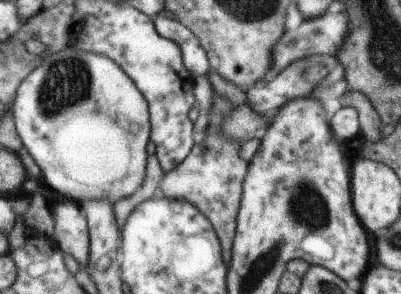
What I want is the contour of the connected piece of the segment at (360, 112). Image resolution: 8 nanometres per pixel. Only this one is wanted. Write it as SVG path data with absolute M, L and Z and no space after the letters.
M343 92L339 97L342 107L354 108L359 123L359 136L371 143L382 139L380 128L382 123L378 117L377 110L370 105L368 98L363 93Z

